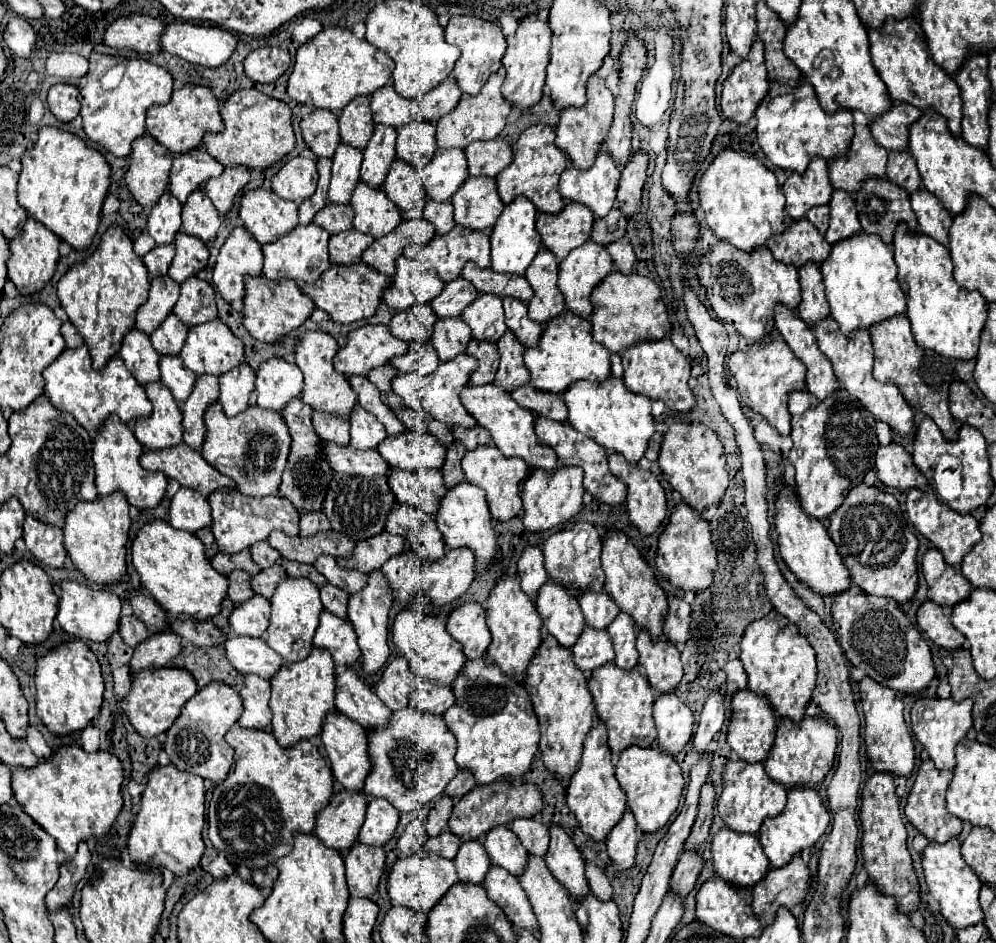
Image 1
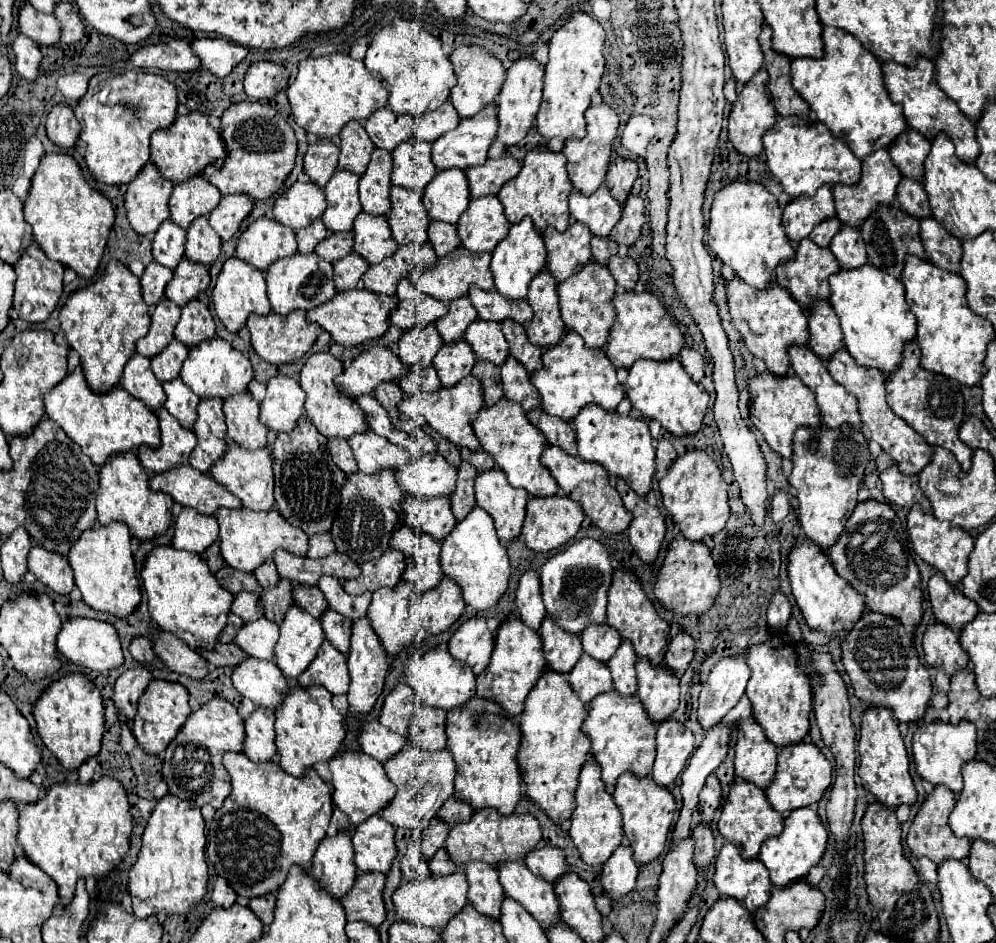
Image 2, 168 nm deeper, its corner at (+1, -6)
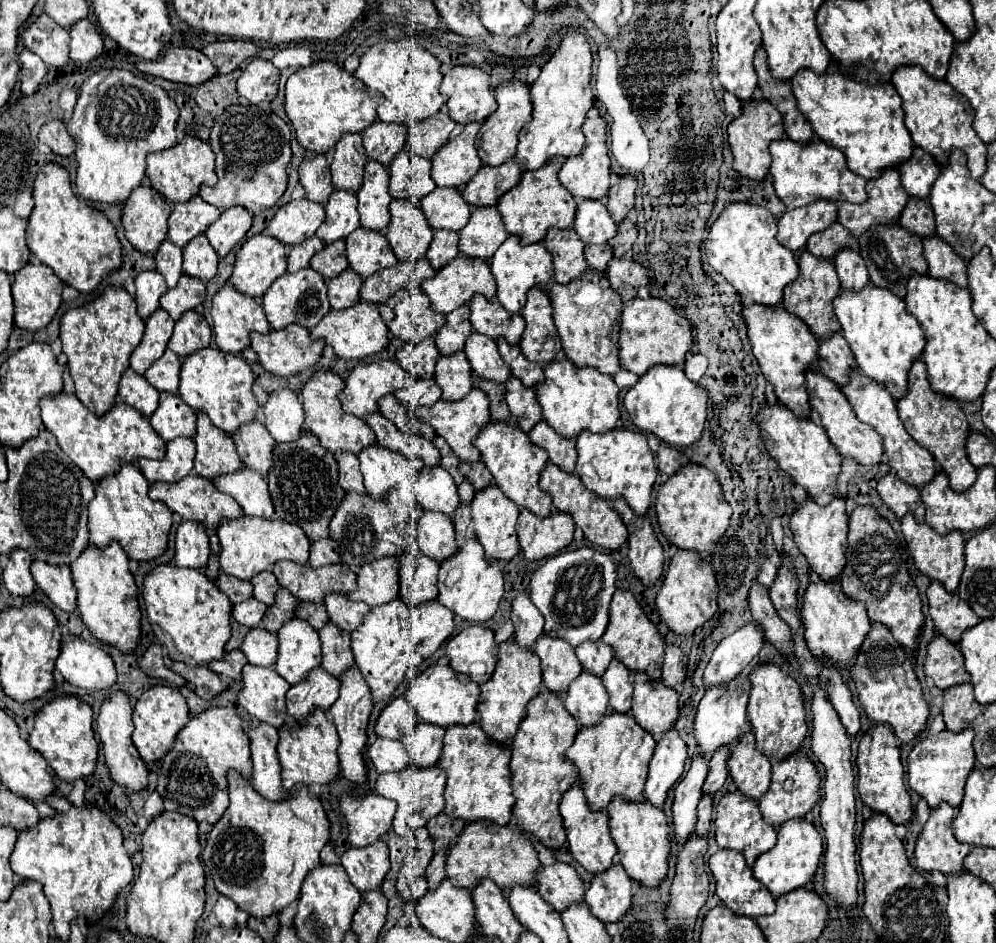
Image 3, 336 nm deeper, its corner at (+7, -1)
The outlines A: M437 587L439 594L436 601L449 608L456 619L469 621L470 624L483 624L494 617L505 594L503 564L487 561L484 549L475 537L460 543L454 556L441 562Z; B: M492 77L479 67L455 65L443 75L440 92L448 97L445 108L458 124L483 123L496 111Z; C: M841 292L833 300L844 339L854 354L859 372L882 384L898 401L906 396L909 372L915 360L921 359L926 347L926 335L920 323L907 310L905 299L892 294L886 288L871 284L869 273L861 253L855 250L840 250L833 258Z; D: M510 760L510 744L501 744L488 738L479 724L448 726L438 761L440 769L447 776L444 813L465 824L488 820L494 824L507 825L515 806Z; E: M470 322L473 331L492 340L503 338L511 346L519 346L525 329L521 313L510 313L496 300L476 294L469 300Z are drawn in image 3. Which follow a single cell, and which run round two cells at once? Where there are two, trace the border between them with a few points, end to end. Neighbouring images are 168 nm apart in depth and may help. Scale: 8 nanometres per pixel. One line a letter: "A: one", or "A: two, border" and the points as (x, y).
A: one
B: one
C: two, border (870, 284), (868, 283), (858, 291), (841, 289)
D: one
E: one

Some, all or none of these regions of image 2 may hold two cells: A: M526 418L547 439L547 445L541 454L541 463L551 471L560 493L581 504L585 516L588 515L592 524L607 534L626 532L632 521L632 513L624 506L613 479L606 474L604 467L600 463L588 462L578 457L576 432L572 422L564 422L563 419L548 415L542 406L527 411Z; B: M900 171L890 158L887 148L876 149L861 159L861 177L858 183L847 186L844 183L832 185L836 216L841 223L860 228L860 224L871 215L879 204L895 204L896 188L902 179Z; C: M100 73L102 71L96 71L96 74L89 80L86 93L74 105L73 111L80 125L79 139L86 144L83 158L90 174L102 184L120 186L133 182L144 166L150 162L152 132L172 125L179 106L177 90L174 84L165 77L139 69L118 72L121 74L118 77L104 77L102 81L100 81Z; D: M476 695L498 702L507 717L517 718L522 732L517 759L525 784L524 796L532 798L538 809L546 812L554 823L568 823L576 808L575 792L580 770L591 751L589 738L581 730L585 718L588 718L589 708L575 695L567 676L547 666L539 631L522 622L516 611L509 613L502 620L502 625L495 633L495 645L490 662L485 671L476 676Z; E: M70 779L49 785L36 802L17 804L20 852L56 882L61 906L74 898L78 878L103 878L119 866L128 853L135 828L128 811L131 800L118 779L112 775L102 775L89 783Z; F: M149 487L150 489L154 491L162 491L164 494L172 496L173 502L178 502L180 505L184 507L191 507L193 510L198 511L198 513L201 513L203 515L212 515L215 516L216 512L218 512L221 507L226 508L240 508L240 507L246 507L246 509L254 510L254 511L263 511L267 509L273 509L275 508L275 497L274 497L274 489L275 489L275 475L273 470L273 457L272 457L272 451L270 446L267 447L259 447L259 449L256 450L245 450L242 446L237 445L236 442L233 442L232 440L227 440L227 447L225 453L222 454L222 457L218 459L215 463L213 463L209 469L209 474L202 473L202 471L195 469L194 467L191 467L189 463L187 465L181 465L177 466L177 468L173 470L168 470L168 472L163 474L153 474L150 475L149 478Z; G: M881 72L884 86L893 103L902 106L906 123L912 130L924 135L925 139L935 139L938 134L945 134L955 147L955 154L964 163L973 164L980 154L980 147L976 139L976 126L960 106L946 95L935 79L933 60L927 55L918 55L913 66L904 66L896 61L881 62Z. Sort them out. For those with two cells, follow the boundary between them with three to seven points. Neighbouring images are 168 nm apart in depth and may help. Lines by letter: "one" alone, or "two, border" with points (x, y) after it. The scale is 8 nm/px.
A: two, border (547, 444), (556, 445), (570, 454), (576, 454)
B: one
C: one
D: two, border (546, 665), (525, 696), (521, 713), (516, 717)
E: one
F: two, border (208, 474), (224, 485), (240, 501), (242, 506)
G: one

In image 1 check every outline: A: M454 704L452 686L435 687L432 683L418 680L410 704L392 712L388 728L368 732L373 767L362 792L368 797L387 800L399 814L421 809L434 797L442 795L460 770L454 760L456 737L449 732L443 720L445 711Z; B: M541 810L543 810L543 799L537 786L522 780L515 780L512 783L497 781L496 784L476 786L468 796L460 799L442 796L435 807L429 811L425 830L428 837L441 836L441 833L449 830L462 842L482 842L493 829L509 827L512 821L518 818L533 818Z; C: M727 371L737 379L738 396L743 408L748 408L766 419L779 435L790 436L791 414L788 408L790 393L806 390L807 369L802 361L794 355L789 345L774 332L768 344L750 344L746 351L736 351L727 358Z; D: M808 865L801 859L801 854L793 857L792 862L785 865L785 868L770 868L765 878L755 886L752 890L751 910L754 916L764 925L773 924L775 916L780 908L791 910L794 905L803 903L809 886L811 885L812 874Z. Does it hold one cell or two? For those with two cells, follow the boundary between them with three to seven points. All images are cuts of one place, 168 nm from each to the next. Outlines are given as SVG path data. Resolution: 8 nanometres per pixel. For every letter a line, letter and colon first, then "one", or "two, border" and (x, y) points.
A: two, border (408, 707), (415, 708), (426, 715), (442, 716)
B: two, border (455, 799), (447, 821), (448, 829)
C: one
D: one

